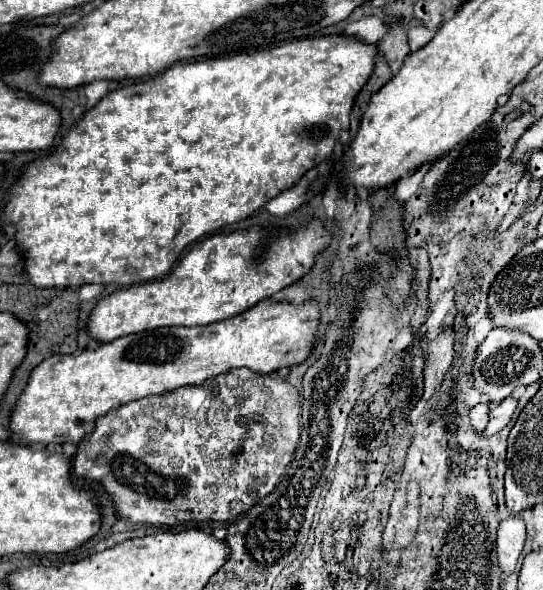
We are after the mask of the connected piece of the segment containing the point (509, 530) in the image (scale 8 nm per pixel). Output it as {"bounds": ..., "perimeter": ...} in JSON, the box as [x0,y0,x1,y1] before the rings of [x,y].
{"bounds":[498,516,526,572],"perimeter":[[[510,516],[498,526],[498,562],[504,572],[512,572],[512,562],[518,560],[526,538],[526,526],[520,518]]]}

